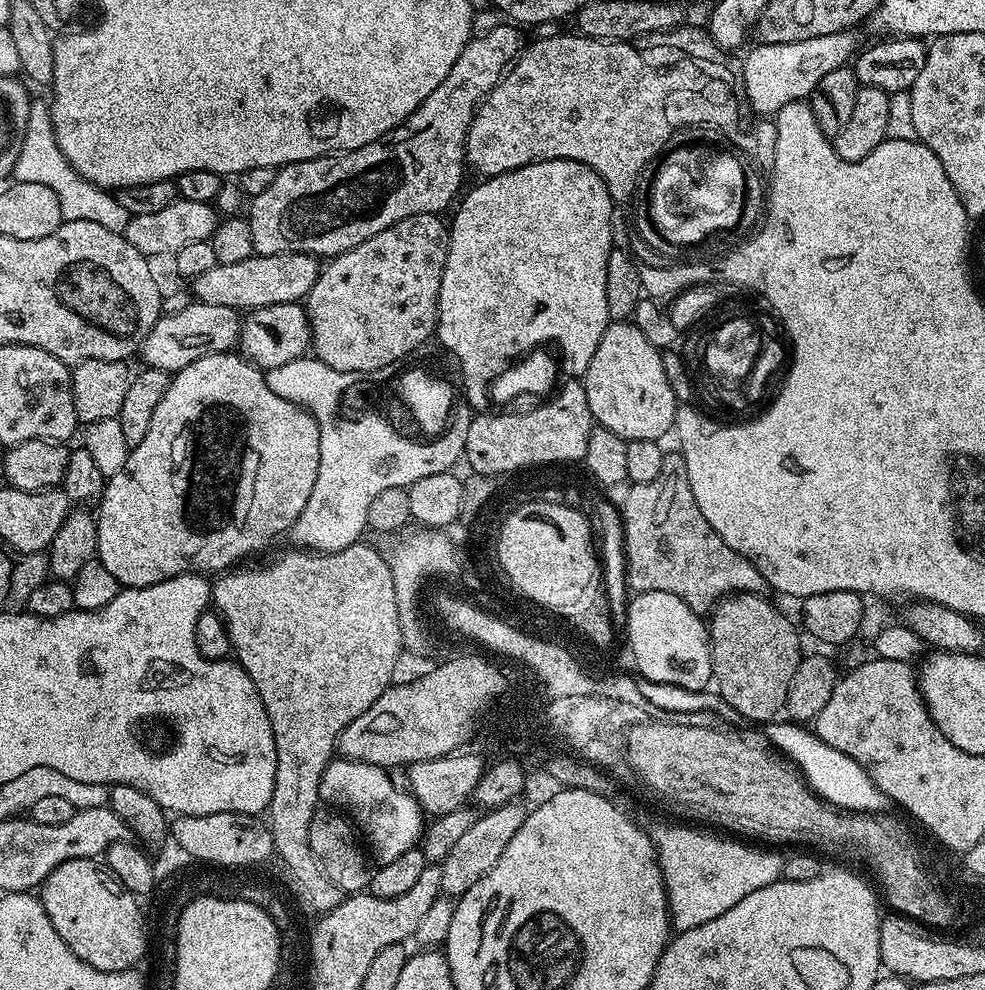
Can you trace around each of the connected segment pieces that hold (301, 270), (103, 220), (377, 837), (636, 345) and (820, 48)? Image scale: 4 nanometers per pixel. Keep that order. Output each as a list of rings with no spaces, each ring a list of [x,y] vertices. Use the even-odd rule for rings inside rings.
[[[254,254],[242,262],[217,263],[210,270],[206,270],[206,274],[191,277],[190,292],[199,303],[230,306],[237,310],[269,308],[275,304],[295,304],[307,297],[314,282],[320,277],[321,267],[321,261],[310,254]]]
[[[33,103],[26,122],[22,148],[11,175],[22,182],[38,182],[42,186],[50,186],[54,194],[58,194],[58,202],[62,206],[62,218],[74,222],[98,222],[98,226],[106,226],[106,230],[123,233],[130,219],[128,212],[121,206],[111,191],[99,188],[86,178],[82,178],[70,166],[70,162],[58,150],[58,142],[52,129],[52,113],[47,103]]]
[[[334,758],[326,766],[320,783],[321,801],[346,814],[362,833],[367,851],[377,865],[394,862],[398,854],[406,854],[406,850],[417,847],[426,828],[426,814],[411,792],[401,785],[400,789],[388,776],[391,776],[389,769],[357,760]]]
[[[634,322],[609,323],[582,377],[590,414],[599,427],[614,430],[626,441],[660,442],[673,431],[678,401],[670,382],[666,382],[660,354],[661,349],[646,342],[646,334]]]
[[[851,31],[835,32],[802,42],[757,43],[756,48],[749,47],[743,53],[744,60],[742,56],[742,68],[744,64],[742,92],[747,103],[748,100],[752,103],[757,117],[775,117],[776,112],[782,110],[782,106],[811,96],[814,86],[818,86],[818,81],[825,74],[830,74],[830,70],[845,67],[854,56],[852,47],[855,46],[856,40],[852,35]]]

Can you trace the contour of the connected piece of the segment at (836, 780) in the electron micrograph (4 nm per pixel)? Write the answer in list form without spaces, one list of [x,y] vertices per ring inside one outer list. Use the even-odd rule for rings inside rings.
[[[789,720],[769,721],[763,728],[769,741],[766,742],[795,764],[809,788],[832,805],[855,812],[885,812],[891,807],[889,796],[874,786],[873,779],[866,774],[866,770],[849,755],[827,746],[816,736],[815,731],[807,731],[805,725]]]

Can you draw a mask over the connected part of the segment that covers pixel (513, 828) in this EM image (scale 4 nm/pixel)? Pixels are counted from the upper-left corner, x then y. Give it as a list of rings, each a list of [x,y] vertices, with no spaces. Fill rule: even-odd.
[[[513,802],[477,815],[470,830],[466,830],[462,833],[462,838],[454,842],[450,854],[446,854],[446,858],[440,864],[442,870],[440,891],[443,895],[458,898],[466,894],[466,890],[470,890],[470,886],[474,886],[474,882],[485,876],[494,867],[494,862],[498,862],[498,858],[502,858],[502,850],[506,850],[510,838],[518,834],[518,828],[528,817],[529,809],[523,808],[522,805],[523,803]]]

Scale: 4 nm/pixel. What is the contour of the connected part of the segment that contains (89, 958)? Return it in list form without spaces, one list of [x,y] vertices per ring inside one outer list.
[[[67,860],[62,862],[44,879],[42,885],[42,903],[54,930],[78,954],[84,964],[94,966],[103,972],[121,972],[127,968],[135,969],[136,963],[144,956],[146,946],[146,930],[144,934],[144,916],[140,913],[137,897],[128,892],[116,881],[115,876],[107,867],[101,866],[96,860]]]

